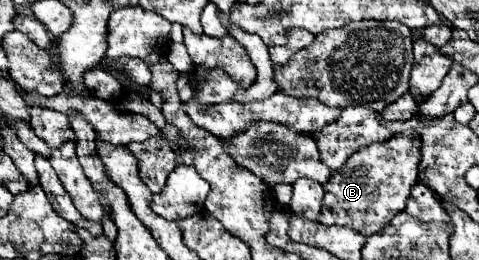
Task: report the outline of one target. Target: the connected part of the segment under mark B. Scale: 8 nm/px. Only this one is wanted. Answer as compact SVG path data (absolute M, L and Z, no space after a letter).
M406 130L384 144L372 144L352 154L344 168L340 168L342 172L336 172L336 176L324 184L320 222L326 226L348 226L358 230L362 236L382 230L396 214L406 208L410 190L418 182L420 150L418 134L414 130Z

